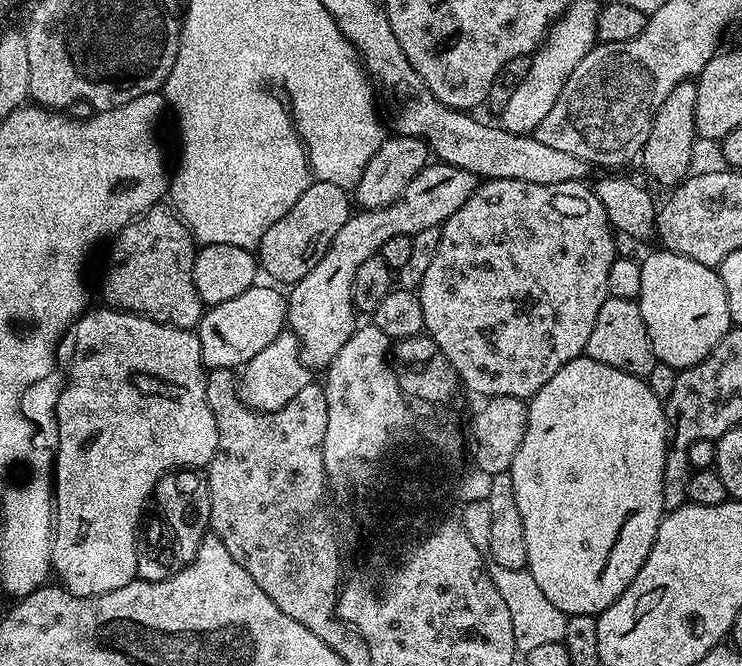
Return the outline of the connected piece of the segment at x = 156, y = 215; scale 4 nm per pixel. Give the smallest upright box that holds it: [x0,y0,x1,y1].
[104,206,202,329]

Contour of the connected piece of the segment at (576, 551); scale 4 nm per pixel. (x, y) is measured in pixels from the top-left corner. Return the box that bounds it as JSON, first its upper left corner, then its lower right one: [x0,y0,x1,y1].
[510,354,670,617]

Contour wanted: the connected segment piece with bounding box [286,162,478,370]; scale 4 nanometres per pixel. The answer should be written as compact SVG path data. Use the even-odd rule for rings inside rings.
M428 162L396 201L381 208L356 210L349 215L346 226L338 230L322 262L318 262L318 266L314 266L314 270L310 270L306 278L291 285L286 296L286 324L298 338L300 356L309 369L327 369L334 354L338 354L338 350L346 346L346 342L358 327L358 313L352 305L352 287L354 274L358 274L358 266L362 266L366 258L379 254L389 238L412 237L418 234L418 230L427 230L429 226L440 228L452 217L454 210L466 206L477 187L478 177L470 170L439 162Z

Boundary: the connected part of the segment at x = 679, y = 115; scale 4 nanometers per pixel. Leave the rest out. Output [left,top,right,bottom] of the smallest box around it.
[642,79,698,190]

